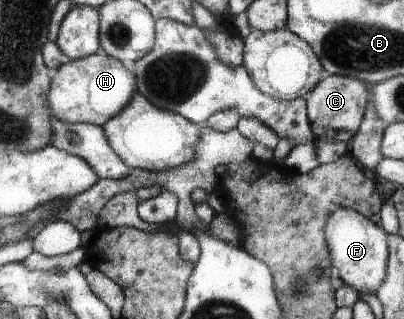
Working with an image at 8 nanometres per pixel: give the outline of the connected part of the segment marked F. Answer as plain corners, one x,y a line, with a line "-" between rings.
345,207
336,208
329,216
327,225
325,225
325,238
328,241
328,249
331,251
332,255
332,265
335,270
336,275
344,282
345,285
349,285
353,287
359,295
365,294
365,292
369,291
369,294
375,294
375,290
380,286
380,284
384,281
385,273
387,273
388,268
388,234
382,229
374,226
371,221
361,213
353,209
347,209

